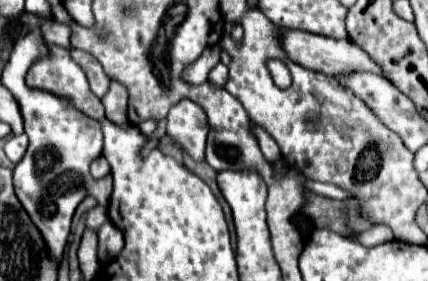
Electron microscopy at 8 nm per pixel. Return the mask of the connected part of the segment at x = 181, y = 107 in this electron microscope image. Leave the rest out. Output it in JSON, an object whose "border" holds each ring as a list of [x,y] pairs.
{"border":[[[179,100],[167,115],[166,135],[179,142],[193,160],[205,160],[209,126],[205,110],[189,100]]]}

